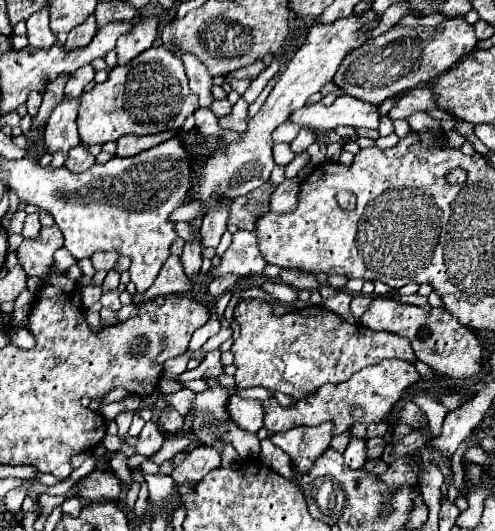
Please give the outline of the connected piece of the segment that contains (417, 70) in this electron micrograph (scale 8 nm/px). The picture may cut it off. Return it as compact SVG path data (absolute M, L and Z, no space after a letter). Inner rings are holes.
M465 16L447 18L433 30L433 36L429 36L425 40L421 40L421 38L387 40L387 36L389 36L389 32L377 36L375 40L365 42L363 46L349 52L347 58L343 58L333 82L345 94L379 106L385 98L397 96L399 92L405 92L419 84L431 82L443 70L449 70L449 66L459 62L459 58L467 56L477 44L475 30L465 20ZM389 42L393 42L393 44L389 44Z

